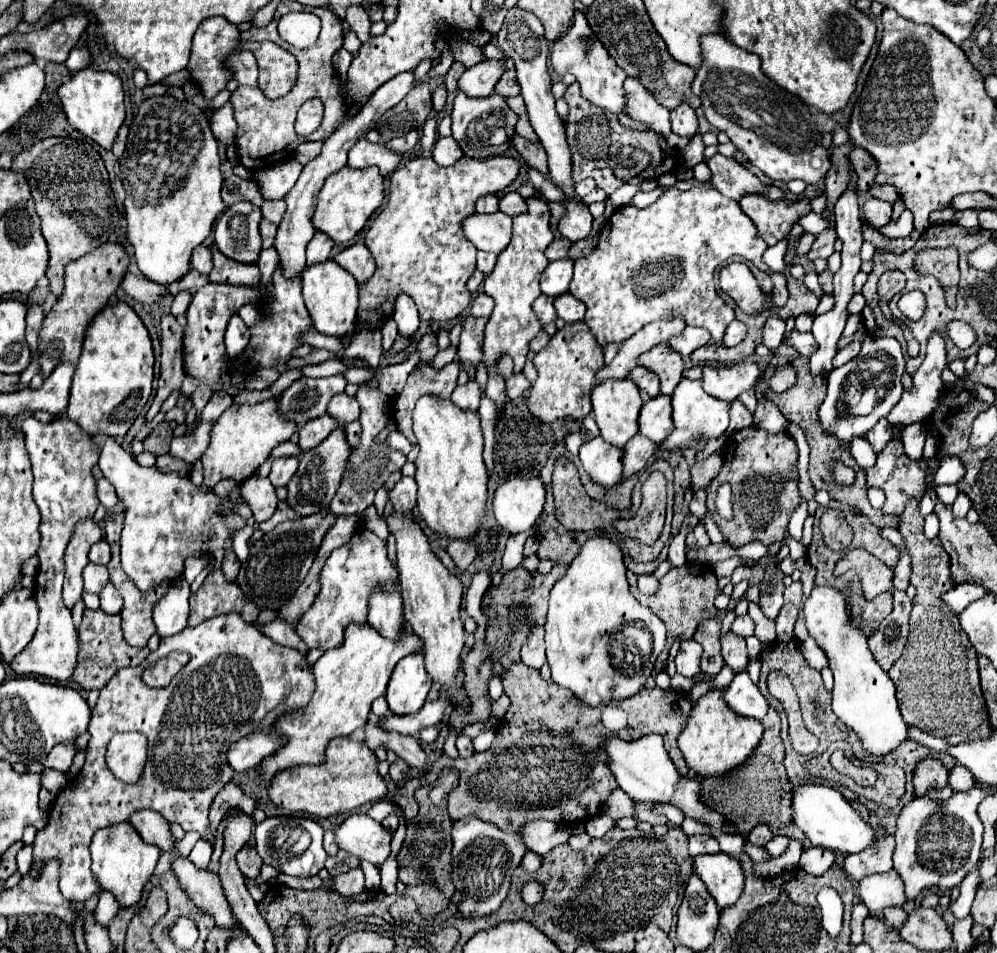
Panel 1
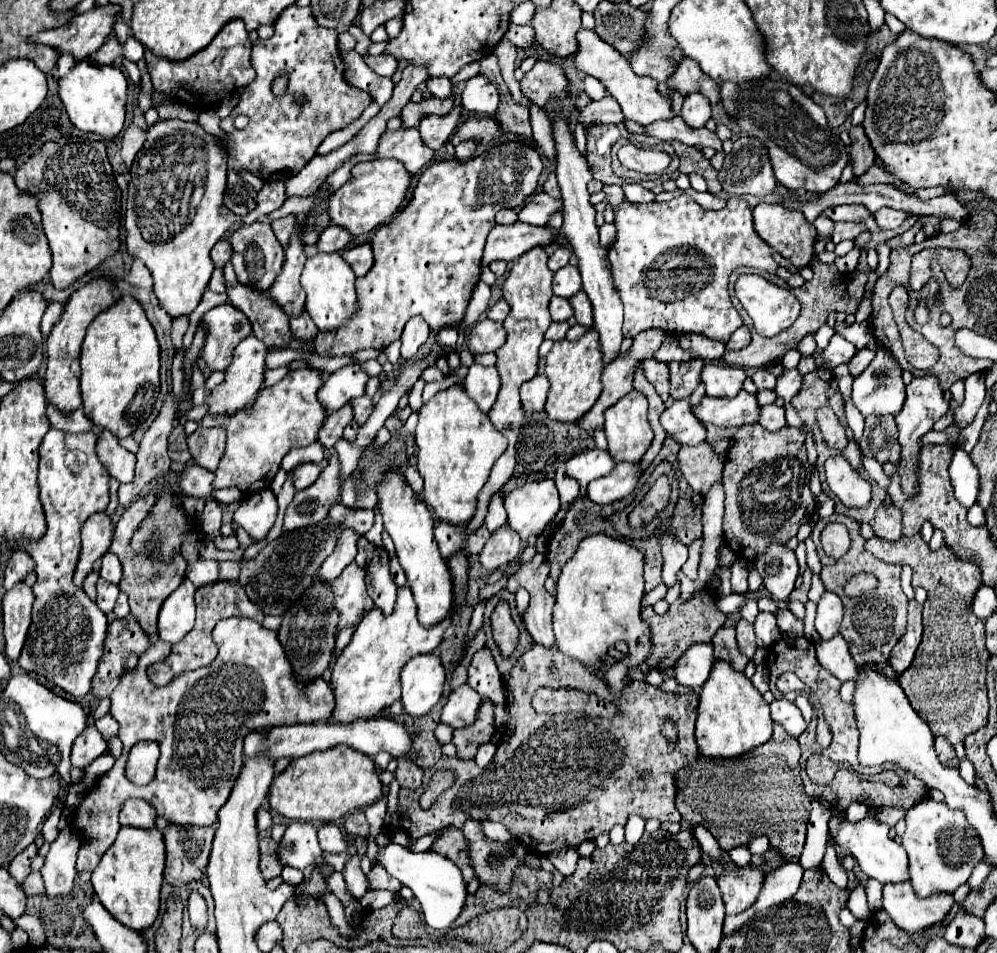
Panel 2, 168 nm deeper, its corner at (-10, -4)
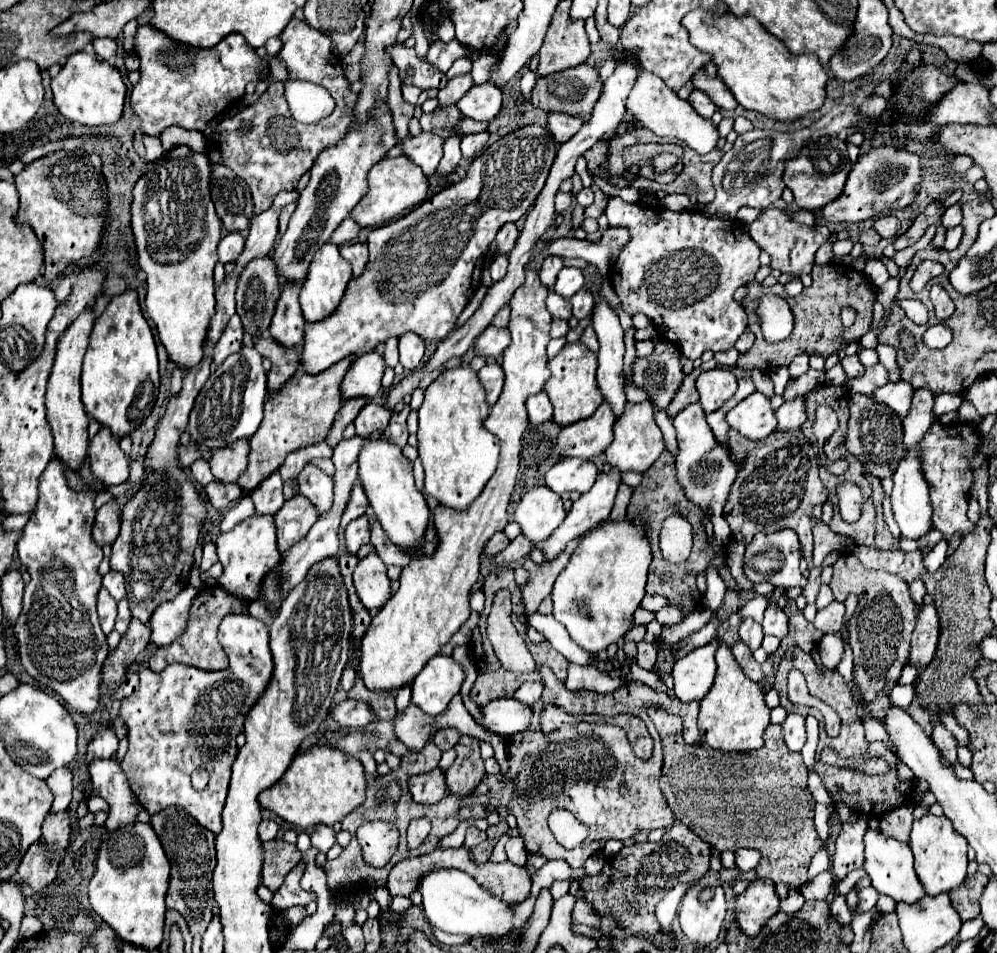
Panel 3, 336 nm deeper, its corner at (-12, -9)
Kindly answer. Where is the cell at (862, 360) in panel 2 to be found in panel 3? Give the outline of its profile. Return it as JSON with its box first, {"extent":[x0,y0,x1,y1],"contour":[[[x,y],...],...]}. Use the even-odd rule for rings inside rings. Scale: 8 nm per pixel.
{"extent":[847,364,889,394],"contour":[[[875,364],[875,366],[869,366],[865,368],[865,372],[859,376],[859,378],[849,378],[847,380],[847,388],[851,394],[871,394],[871,390],[887,384],[889,378],[887,378],[887,370],[881,366],[881,364]]]}

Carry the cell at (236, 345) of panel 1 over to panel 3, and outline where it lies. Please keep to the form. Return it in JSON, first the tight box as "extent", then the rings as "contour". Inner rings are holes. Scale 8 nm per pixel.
{"extent":[187,346,267,448],"contour":[[[245,346],[237,354],[231,354],[221,366],[217,366],[217,370],[201,388],[191,410],[187,430],[191,432],[193,442],[215,448],[255,434],[263,420],[263,404],[267,396],[267,374],[261,360],[261,354],[253,346]]]}

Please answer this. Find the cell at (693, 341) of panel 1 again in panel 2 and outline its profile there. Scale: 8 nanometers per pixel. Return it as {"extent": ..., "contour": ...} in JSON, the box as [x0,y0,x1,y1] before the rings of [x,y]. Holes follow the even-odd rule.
{"extent":[679,335,725,359],"contour":[[[681,335],[679,337],[679,345],[685,351],[693,351],[697,357],[705,357],[705,359],[721,359],[725,353],[725,343],[707,339],[703,335]]]}

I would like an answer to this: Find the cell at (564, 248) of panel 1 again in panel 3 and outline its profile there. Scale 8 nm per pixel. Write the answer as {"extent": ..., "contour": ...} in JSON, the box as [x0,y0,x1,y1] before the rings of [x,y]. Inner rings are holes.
{"extent":[539,256,563,288],"contour":[[[547,256],[547,258],[543,260],[541,270],[539,270],[541,282],[551,288],[551,286],[555,284],[555,278],[557,278],[557,274],[559,274],[561,268],[563,268],[563,260],[561,260],[561,258],[557,258],[557,256]]]}

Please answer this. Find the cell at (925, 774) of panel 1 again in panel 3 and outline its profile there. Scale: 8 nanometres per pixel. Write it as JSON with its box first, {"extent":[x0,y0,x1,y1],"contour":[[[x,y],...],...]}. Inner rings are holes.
{"extent":[933,722,957,764],"contour":[[[941,722],[933,724],[933,742],[939,746],[939,752],[949,764],[957,762],[957,740]]]}

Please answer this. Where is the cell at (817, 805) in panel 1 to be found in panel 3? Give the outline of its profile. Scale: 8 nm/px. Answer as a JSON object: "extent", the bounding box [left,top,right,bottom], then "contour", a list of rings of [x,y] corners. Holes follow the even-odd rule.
{"extent":[865,828,923,904],"contour":[[[867,828],[865,832],[865,872],[871,878],[871,886],[881,892],[891,896],[895,902],[907,902],[913,904],[919,898],[923,898],[923,886],[919,886],[919,878],[913,870],[913,854],[911,848],[905,842],[899,842],[887,834],[883,834],[879,828]]]}

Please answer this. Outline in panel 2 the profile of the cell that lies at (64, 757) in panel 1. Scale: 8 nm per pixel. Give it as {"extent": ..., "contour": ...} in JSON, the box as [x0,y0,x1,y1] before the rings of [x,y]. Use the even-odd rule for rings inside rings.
{"extent":[71,727,107,769],"contour":[[[87,727],[73,743],[71,751],[71,763],[73,767],[85,769],[89,763],[93,763],[99,755],[103,755],[107,749],[107,741],[101,737],[97,727]]]}

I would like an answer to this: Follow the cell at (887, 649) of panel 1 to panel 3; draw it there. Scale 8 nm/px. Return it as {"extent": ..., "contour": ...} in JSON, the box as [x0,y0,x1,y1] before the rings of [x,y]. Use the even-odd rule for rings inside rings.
{"extent":[909,604,939,666],"contour":[[[933,604],[921,606],[911,640],[911,654],[909,654],[911,666],[927,666],[931,662],[937,646],[937,636],[939,636],[939,620],[935,606]]]}

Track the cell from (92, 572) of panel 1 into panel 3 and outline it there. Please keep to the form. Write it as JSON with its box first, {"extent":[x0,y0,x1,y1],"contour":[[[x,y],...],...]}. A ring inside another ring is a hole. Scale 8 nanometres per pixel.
{"extent":[97,588,117,634],"contour":[[[101,588],[99,594],[97,594],[97,612],[99,612],[99,620],[101,620],[103,632],[109,634],[113,630],[113,624],[115,624],[117,602],[111,598],[107,588]]]}

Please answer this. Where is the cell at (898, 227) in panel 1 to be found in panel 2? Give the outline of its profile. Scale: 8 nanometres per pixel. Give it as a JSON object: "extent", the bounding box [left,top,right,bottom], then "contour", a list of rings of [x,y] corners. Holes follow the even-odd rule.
{"extent":[823,205,879,233],"contour":[[[835,205],[823,211],[823,215],[831,221],[855,221],[855,223],[863,223],[867,225],[873,233],[879,231],[873,213],[869,213],[863,205]]]}

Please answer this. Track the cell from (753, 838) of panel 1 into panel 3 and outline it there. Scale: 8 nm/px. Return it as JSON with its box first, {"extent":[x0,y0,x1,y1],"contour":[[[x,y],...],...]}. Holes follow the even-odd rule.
{"extent":[735,848,761,872],"contour":[[[753,848],[735,850],[735,860],[737,860],[737,868],[741,868],[745,872],[745,870],[751,870],[751,868],[757,868],[757,864],[761,860],[761,852],[753,850]]]}

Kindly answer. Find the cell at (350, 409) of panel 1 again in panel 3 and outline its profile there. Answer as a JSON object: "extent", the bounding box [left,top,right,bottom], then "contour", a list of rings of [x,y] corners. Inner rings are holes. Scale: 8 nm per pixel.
{"extent":[355,402,391,436],"contour":[[[367,402],[359,416],[355,418],[355,428],[357,428],[357,434],[363,436],[363,434],[371,434],[373,430],[383,430],[387,426],[391,418],[391,412],[387,412],[383,406],[379,406],[377,402]]]}

